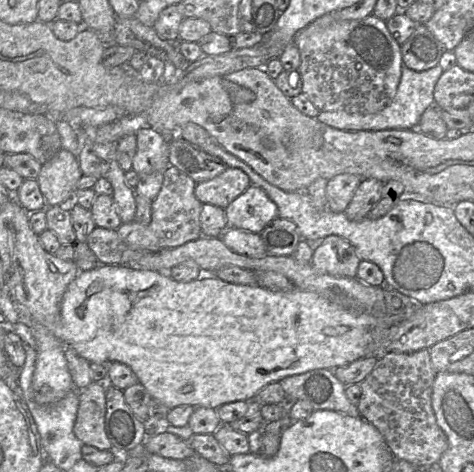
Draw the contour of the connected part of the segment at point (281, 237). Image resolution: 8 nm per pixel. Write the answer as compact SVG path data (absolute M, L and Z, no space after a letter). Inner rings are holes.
M280 216L269 222L260 236L271 256L292 256L301 239L296 224Z

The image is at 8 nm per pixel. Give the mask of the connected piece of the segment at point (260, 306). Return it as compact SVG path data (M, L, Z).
M98 265L87 271L80 271L68 285L60 304L60 322L55 335L66 348L72 348L79 356L89 363L109 364L121 362L129 366L151 397L168 408L180 405L208 407L217 409L219 406L244 400L251 401L266 385L279 382L285 377L302 374L316 369L335 369L351 362L375 356L375 340L381 339L381 333L389 325L370 313L355 312L342 308L316 292L294 287L290 291L273 291L259 285L242 285L222 281L215 275L204 274L190 282L178 282L166 272L136 270L127 265Z

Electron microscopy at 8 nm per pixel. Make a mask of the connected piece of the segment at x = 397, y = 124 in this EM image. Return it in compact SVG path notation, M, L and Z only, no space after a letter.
M403 65L396 95L391 104L380 112L363 115L344 111L321 111L317 119L327 126L345 131L417 129L424 111L435 104L434 88L443 72L440 65L425 71L415 71Z

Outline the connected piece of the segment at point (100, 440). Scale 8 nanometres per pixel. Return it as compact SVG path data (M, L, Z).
M92 381L86 388L79 390L79 405L73 427L75 436L85 445L100 450L112 450L112 444L105 430L106 390L107 385Z

